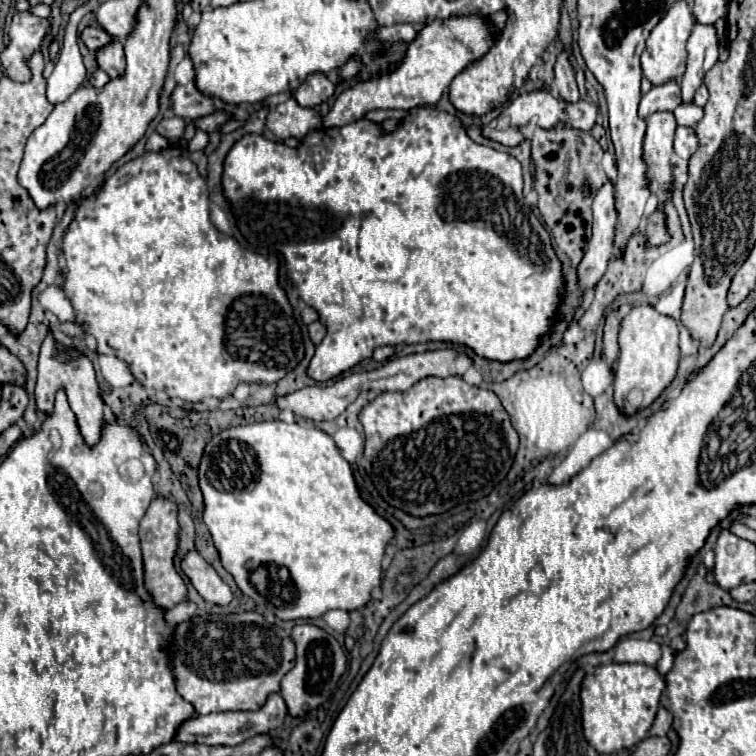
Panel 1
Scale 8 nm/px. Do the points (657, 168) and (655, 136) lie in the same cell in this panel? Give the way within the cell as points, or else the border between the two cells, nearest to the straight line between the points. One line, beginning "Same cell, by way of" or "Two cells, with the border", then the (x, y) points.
Same cell, by way of (662, 156)

